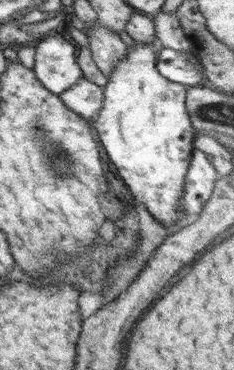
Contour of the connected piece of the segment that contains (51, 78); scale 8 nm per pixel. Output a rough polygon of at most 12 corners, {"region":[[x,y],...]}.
{"region":[[61,34],[35,45],[37,79],[54,95],[82,71]]}

